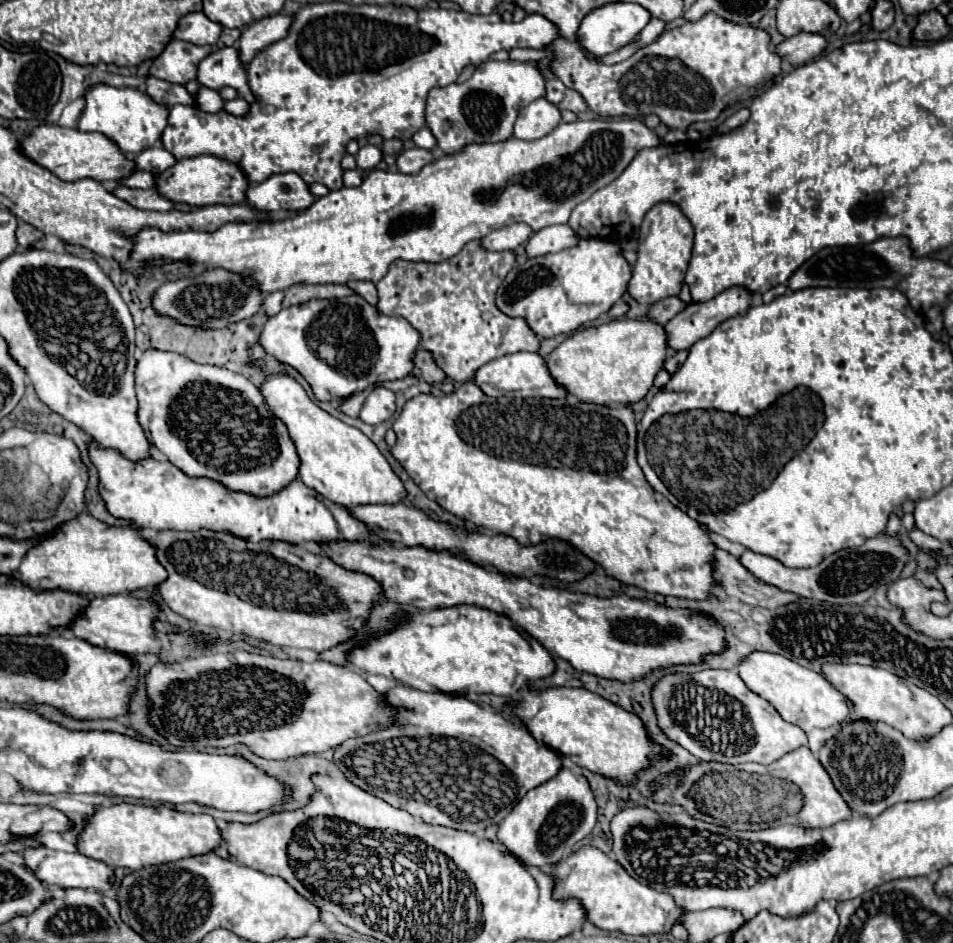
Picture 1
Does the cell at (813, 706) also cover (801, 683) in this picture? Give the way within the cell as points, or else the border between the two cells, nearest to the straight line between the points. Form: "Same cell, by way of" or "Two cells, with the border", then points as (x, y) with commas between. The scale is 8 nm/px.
Same cell, by way of (807, 695)

